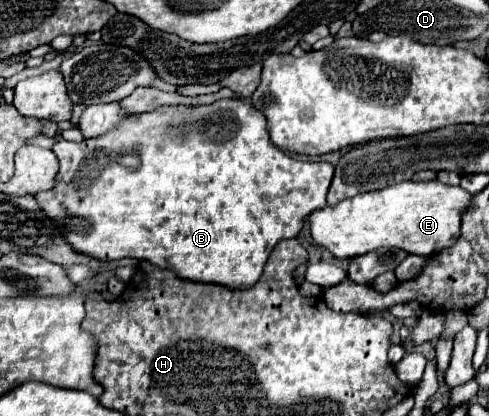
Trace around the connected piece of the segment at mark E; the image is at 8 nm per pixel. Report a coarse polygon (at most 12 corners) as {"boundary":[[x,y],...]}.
{"boundary":[[401,181],[309,215],[337,259],[431,257],[459,239],[471,193]]}

